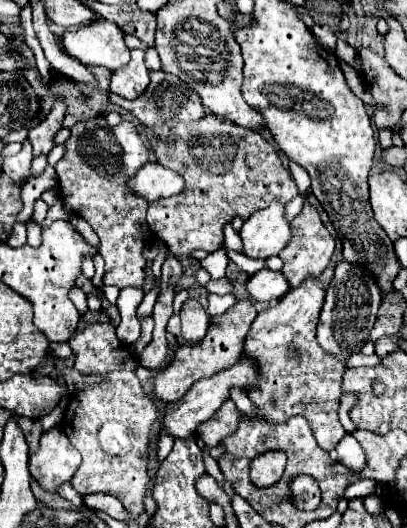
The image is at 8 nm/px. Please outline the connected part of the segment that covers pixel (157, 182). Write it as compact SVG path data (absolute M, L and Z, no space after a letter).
M146 163L140 167L140 171L128 179L130 193L144 197L148 203L160 199L160 197L172 197L180 193L184 187L184 179L174 173L172 169L166 169L158 163Z

